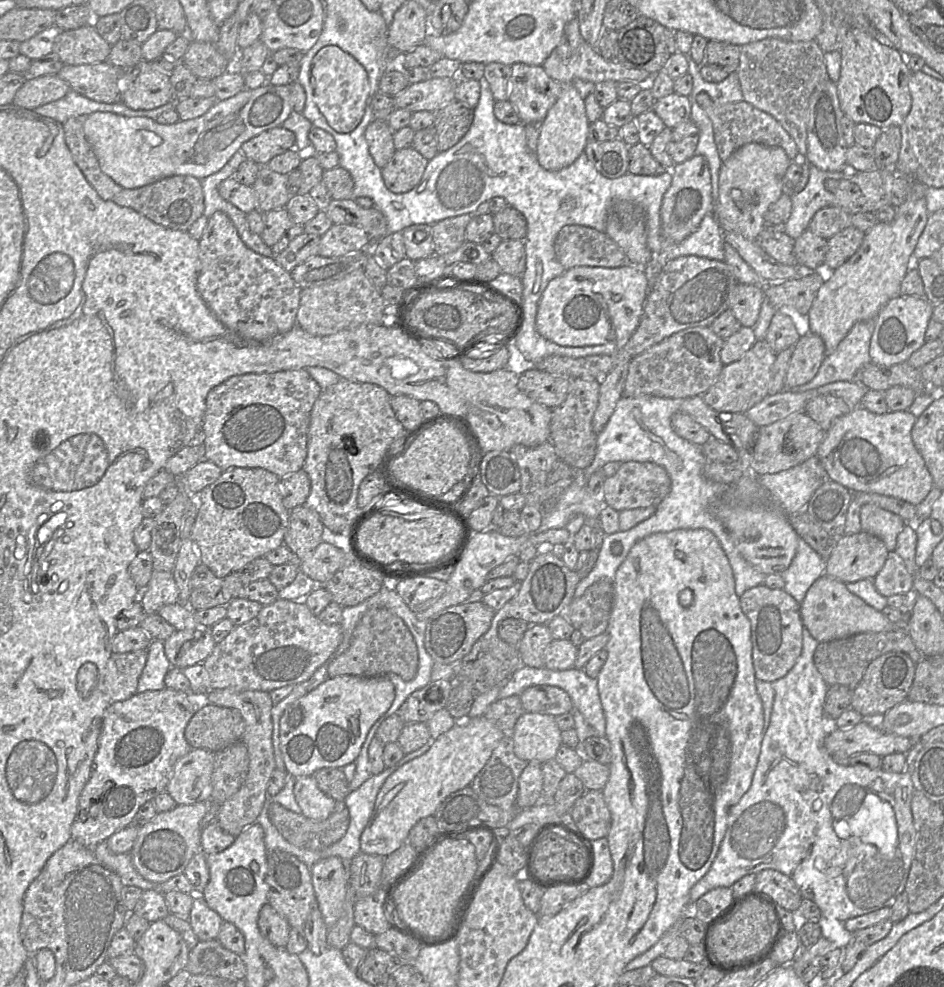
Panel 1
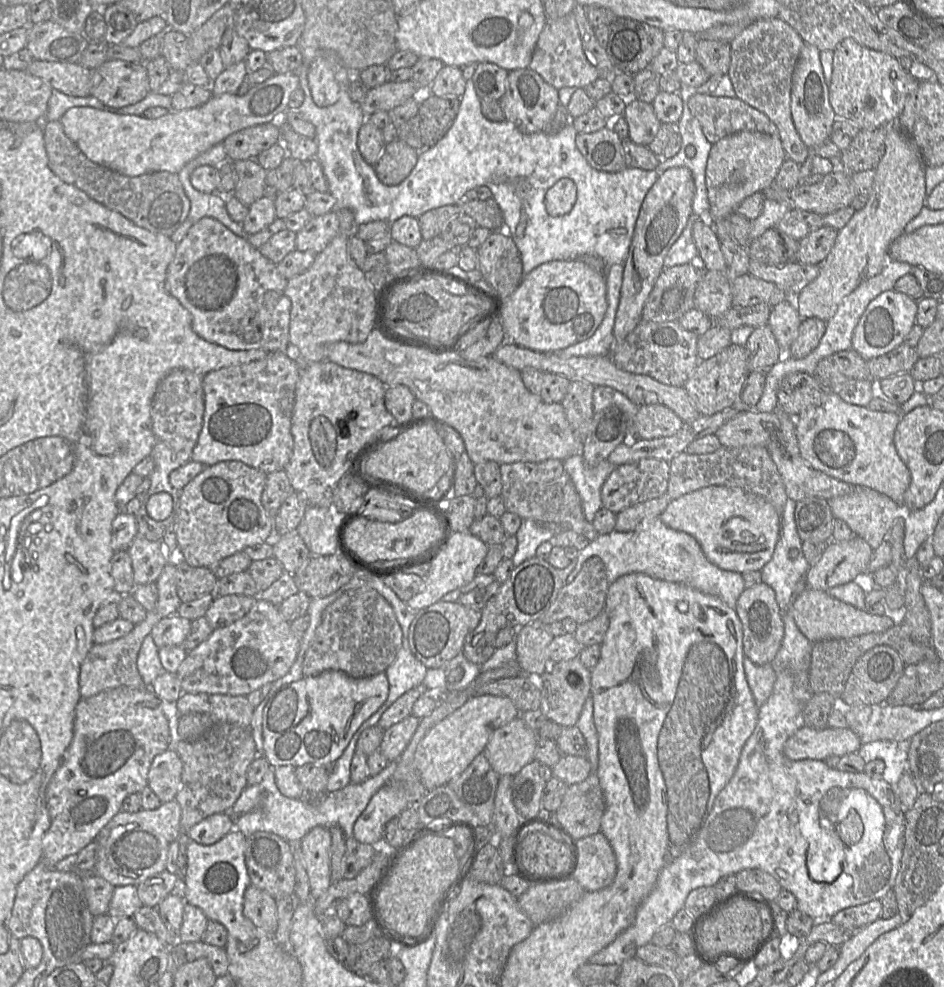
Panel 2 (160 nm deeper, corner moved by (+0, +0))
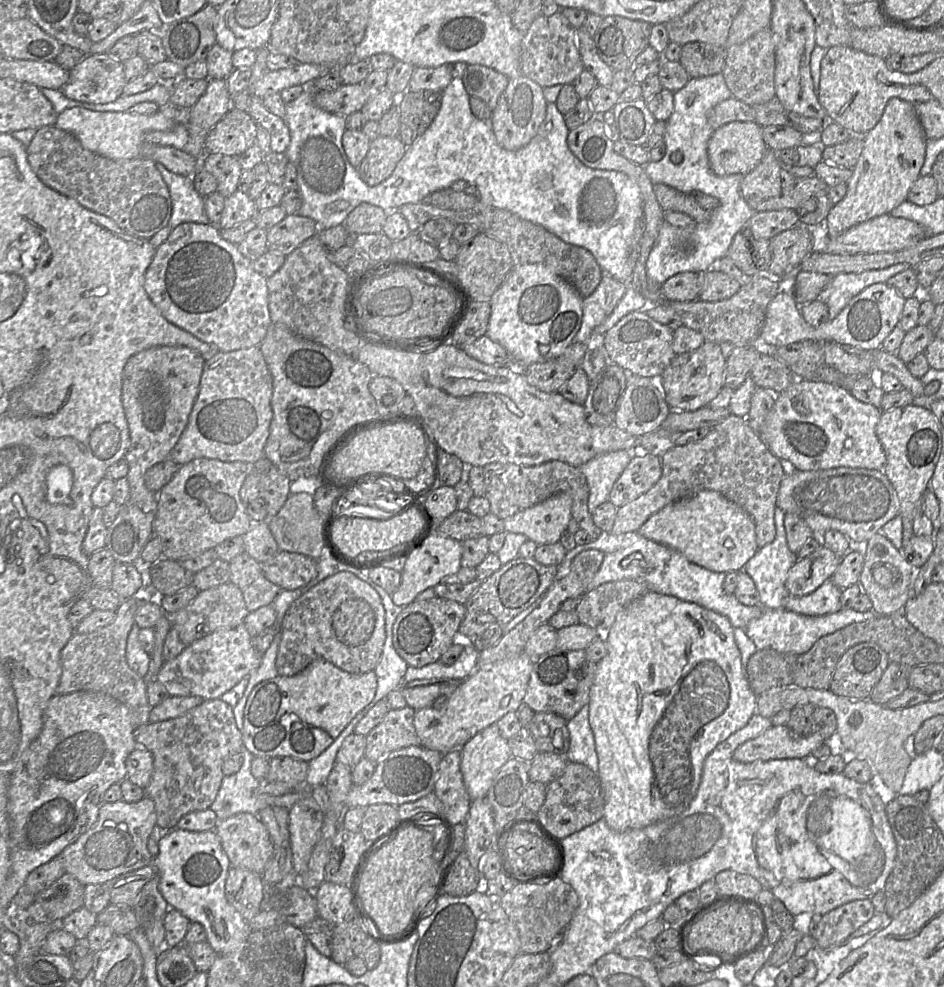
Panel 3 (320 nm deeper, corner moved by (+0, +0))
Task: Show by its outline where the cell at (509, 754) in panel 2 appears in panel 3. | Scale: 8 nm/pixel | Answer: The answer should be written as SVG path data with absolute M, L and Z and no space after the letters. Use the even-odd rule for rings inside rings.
M496 723L474 735L460 753L460 771L472 801L485 797L500 768L513 757Z

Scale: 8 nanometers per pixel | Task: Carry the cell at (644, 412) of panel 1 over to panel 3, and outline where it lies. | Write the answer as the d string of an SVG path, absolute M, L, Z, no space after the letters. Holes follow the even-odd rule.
M602 532L601 535L585 545L577 545L566 553L558 566L556 579L567 576L575 557L583 551L599 550L603 553L603 562L588 586L588 591L607 582L634 580L647 585L649 591L674 596L682 601L697 604L719 613L730 621L734 628L745 628L748 623L759 618L764 611L770 610L761 605L746 606L733 594L724 591L726 573L712 572L689 562L681 553L654 541L648 540L636 532L613 534Z

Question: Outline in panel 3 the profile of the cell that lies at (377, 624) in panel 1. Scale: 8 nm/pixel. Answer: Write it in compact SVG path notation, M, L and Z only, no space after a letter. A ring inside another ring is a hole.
M351 572L326 577L286 611L276 655L278 675L294 676L315 660L326 660L349 673L373 671L386 639L385 609L377 591Z

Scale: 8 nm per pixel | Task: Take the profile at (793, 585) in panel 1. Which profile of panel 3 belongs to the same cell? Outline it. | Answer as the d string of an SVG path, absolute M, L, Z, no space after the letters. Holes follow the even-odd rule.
M777 507L774 515L774 540L758 549L742 569L754 581L760 605L768 609L781 609L788 595L786 579L798 557L788 547L784 519L786 513Z

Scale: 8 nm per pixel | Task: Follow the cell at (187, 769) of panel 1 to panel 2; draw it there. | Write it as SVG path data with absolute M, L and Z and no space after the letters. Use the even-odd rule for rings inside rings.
M172 749L154 757L148 772L148 787L162 803L175 801L181 787L182 770L182 761Z

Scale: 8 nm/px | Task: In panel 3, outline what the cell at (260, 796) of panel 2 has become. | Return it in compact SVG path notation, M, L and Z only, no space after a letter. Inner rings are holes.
M245 747L240 753L243 755L240 770L233 775L224 775L218 794L210 807L219 820L238 813L258 815L267 806L279 806L289 810L304 794L310 793L310 788L299 788L283 796L259 795L257 787L260 779L251 772L251 762L255 756Z

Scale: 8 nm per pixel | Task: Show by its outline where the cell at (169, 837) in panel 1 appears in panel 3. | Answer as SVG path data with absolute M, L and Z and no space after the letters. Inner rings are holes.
M148 796L134 803L123 799L104 802L96 823L58 856L62 858L66 872L82 884L102 884L124 873L152 865L154 857L148 850L148 839L156 825L155 804Z

